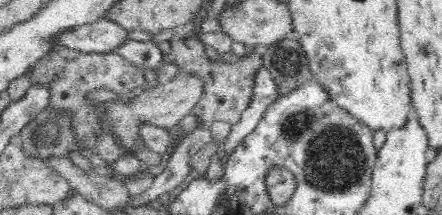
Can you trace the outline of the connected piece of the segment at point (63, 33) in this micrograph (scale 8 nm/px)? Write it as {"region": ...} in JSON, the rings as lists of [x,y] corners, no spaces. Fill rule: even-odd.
{"region":[[[102,18],[54,32],[48,39],[50,52],[73,50],[82,54],[106,54],[130,36],[123,27]]]}

